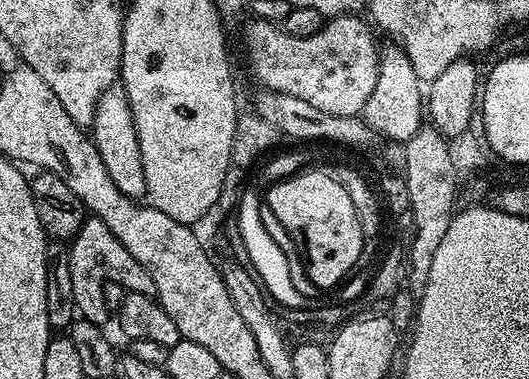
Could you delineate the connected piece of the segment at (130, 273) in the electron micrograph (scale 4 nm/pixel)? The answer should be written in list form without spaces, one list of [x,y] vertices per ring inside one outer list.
[[[88,216],[84,225],[80,227],[79,233],[68,244],[69,247],[69,287],[71,297],[78,309],[77,313],[97,326],[104,326],[105,321],[111,317],[111,312],[99,298],[102,285],[107,281],[119,283],[126,291],[143,293],[144,295],[156,296],[155,281],[151,281],[151,273],[127,253],[123,241],[111,233],[111,229],[103,224],[97,216]]]

